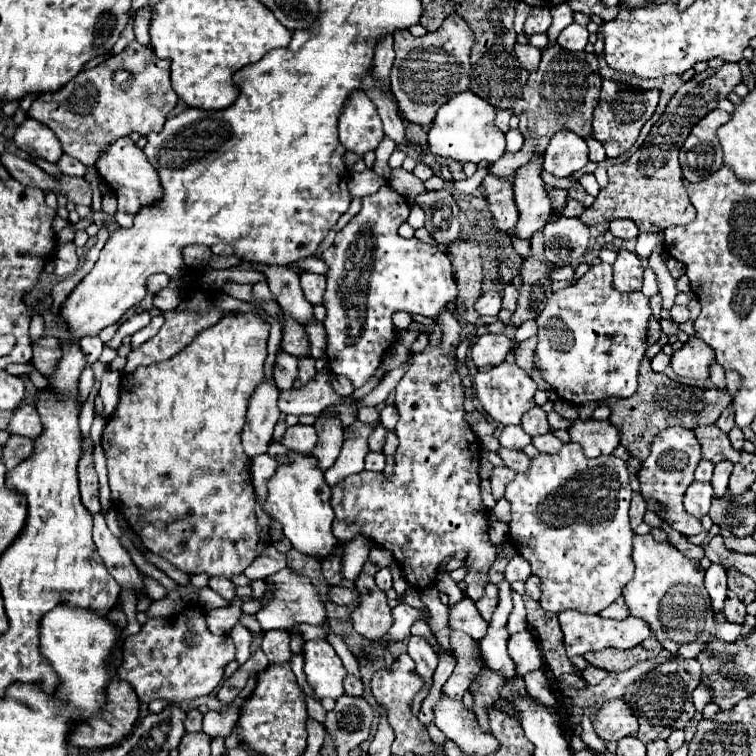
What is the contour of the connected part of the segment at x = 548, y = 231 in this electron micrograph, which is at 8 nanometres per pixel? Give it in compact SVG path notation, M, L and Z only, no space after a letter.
M559 217L543 229L545 257L557 267L577 265L589 247L589 227L577 217Z

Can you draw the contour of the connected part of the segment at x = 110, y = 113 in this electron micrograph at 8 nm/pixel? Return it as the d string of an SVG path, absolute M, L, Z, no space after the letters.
M133 41L109 61L81 71L61 93L39 95L29 109L29 117L47 125L67 155L93 167L119 137L135 131L139 135L161 131L177 101L179 97L169 81L169 61L155 57L151 47Z

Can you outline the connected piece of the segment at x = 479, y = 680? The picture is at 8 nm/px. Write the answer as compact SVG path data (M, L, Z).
M483 669L469 687L469 691L473 693L473 701L475 701L473 711L477 715L479 725L485 731L489 731L489 709L499 699L499 689L501 687L503 687L501 677L497 677L495 673L489 673L489 669Z

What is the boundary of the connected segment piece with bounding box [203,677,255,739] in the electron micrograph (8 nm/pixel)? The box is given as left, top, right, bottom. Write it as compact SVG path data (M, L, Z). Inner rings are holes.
M251 677L247 681L247 685L239 691L237 699L229 705L229 709L225 709L225 711L207 711L205 717L203 717L203 731L213 739L215 737L227 739L235 729L235 723L239 719L239 707L243 703L243 699L247 699L253 693L253 689L255 689L255 679Z

